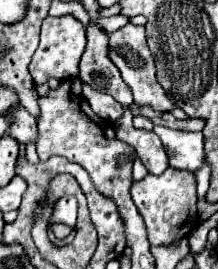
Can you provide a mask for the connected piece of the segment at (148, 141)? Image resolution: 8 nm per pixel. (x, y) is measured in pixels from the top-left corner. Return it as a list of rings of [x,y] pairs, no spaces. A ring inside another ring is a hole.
[[[124,107],[122,118],[116,124],[118,138],[128,142],[136,150],[138,158],[150,174],[162,174],[168,168],[168,156],[164,156],[164,146],[160,138],[156,138],[154,132],[132,128],[133,117],[129,108]]]

